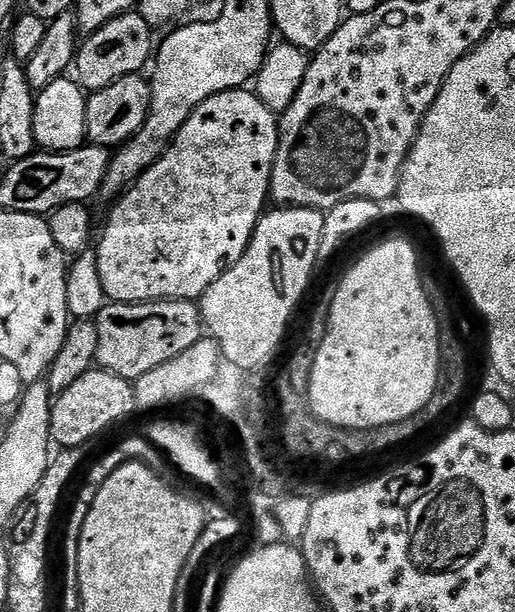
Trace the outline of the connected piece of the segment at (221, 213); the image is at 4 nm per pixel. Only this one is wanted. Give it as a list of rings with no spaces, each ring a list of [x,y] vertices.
[[[235,88],[229,92],[214,94],[210,98],[206,98],[206,102],[202,102],[202,106],[198,106],[190,114],[190,118],[186,118],[182,130],[178,130],[178,134],[169,143],[168,149],[162,154],[162,158],[158,158],[158,162],[154,162],[154,166],[146,169],[133,182],[131,188],[127,189],[113,203],[117,204],[113,206],[112,213],[109,214],[108,221],[104,224],[104,233],[100,236],[100,245],[95,245],[94,248],[98,274],[102,278],[105,297],[118,304],[147,304],[154,300],[199,301],[212,283],[230,266],[234,266],[238,262],[238,258],[242,258],[242,254],[248,249],[250,238],[256,227],[261,223],[260,215],[264,212],[264,203],[269,203],[270,200],[272,167],[274,166],[279,141],[280,126],[277,113],[270,111],[260,101],[260,97],[256,95],[255,91]]]

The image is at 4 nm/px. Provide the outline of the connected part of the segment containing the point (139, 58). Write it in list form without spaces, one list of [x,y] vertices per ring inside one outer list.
[[[133,10],[123,12],[118,18],[106,22],[106,26],[102,26],[102,30],[83,37],[82,43],[76,49],[76,59],[74,61],[74,79],[76,83],[89,93],[93,93],[110,86],[115,80],[143,73],[145,71],[143,68],[146,67],[145,69],[147,69],[149,67],[154,56],[152,32],[154,32],[153,25],[148,24],[146,18],[140,15],[139,11]]]

